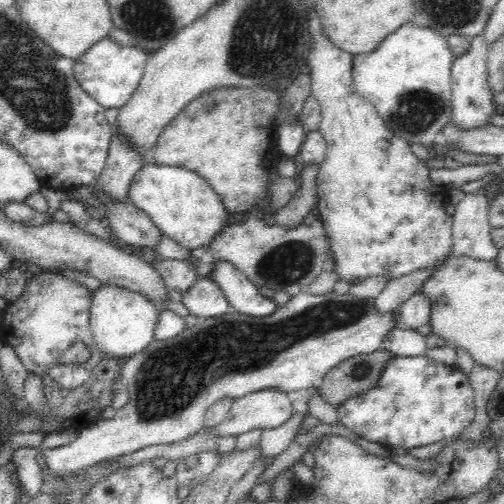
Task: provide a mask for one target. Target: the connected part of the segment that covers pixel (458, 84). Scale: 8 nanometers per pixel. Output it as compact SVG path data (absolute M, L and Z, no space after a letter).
M476 34L471 37L468 50L452 60L450 66L450 80L453 91L451 100L453 106L453 115L451 120L458 128L472 129L478 126L486 125L490 116L494 114L494 105L492 92L488 88L488 69L487 54L489 46L482 34Z

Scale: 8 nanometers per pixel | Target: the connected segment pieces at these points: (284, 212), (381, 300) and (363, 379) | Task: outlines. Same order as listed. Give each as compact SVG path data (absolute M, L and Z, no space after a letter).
M319 164L304 165L301 172L301 182L296 195L274 215L274 222L280 226L293 228L303 224L304 218L317 205L317 176Z
M435 268L416 270L402 278L386 283L384 290L373 300L374 309L378 313L394 312L407 298L410 298L422 284L435 272Z
M383 348L368 354L352 356L331 368L318 387L309 394L320 395L326 403L338 408L350 397L361 397L362 393L374 388L382 368L388 364L392 353Z

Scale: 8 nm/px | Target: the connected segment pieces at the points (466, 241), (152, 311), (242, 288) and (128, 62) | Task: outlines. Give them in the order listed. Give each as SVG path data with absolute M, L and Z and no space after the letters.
M476 192L454 203L452 215L452 246L450 254L479 260L496 260L500 248L496 247L489 224L488 196Z
M110 284L92 291L90 328L95 343L108 357L127 358L144 351L153 341L159 310L142 294Z
M216 260L208 280L212 280L222 289L231 311L255 317L268 316L276 312L273 299L263 298L258 293L259 288L250 283L245 274L231 263Z
M102 38L98 44L88 48L84 54L75 59L73 73L78 84L98 104L106 108L120 108L127 104L145 71L147 58L150 53L139 46L122 46L110 38Z

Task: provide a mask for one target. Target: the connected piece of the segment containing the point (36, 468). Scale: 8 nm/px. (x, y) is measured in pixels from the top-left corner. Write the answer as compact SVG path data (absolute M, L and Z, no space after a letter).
M19 447L13 451L9 460L15 466L18 481L29 495L33 497L45 489L38 447Z

